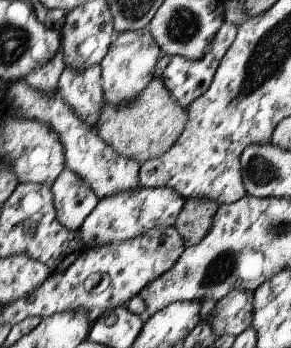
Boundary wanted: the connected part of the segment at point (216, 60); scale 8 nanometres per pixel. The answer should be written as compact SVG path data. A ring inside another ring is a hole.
M224 21L220 30L218 30L218 33L214 35L214 39L208 43L204 57L198 59L198 61L192 61L192 59L178 55L162 54L158 63L155 65L154 78L162 79L165 86L171 90L172 99L175 99L184 109L186 109L192 101L196 101L198 97L204 95L205 91L208 91L208 87L212 85L214 74L222 61L222 57L226 55L226 51L228 51L229 48L228 46L231 43L234 43L237 33L238 29L236 29L236 25L232 25L230 21Z

